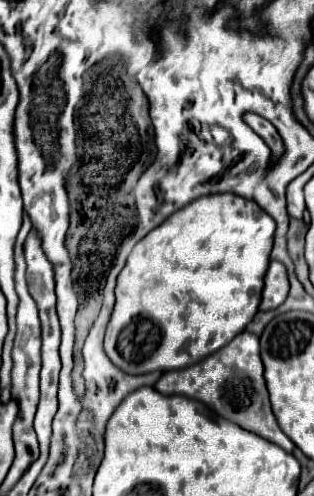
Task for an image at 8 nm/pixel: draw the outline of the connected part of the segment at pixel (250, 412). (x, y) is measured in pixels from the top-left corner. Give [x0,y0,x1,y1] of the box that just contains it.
[154,332,294,452]

